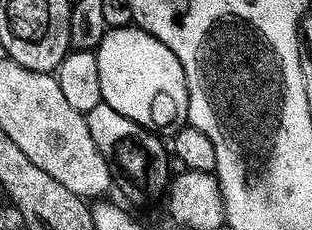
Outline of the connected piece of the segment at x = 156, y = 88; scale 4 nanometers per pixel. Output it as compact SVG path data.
M132 24L120 30L108 30L103 35L99 45L94 49L97 56L97 72L101 72L101 96L109 108L117 108L121 116L133 120L137 124L156 132L174 131L187 122L187 109L189 108L189 92L185 72L173 52L161 40L157 40L149 32L140 30Z

